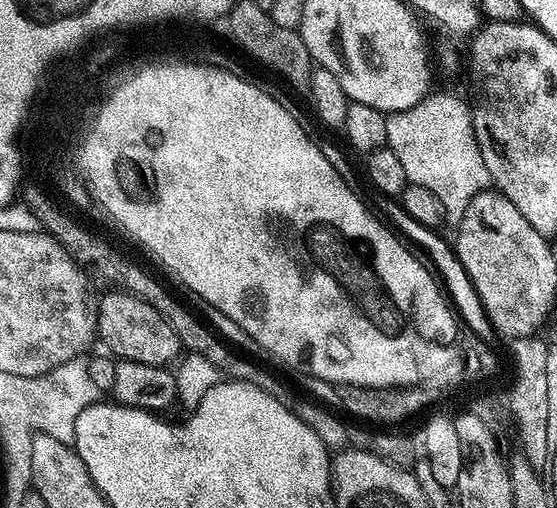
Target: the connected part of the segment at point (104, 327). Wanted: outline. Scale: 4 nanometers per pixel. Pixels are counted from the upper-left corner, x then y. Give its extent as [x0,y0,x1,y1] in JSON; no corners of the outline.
[96,291,181,367]

